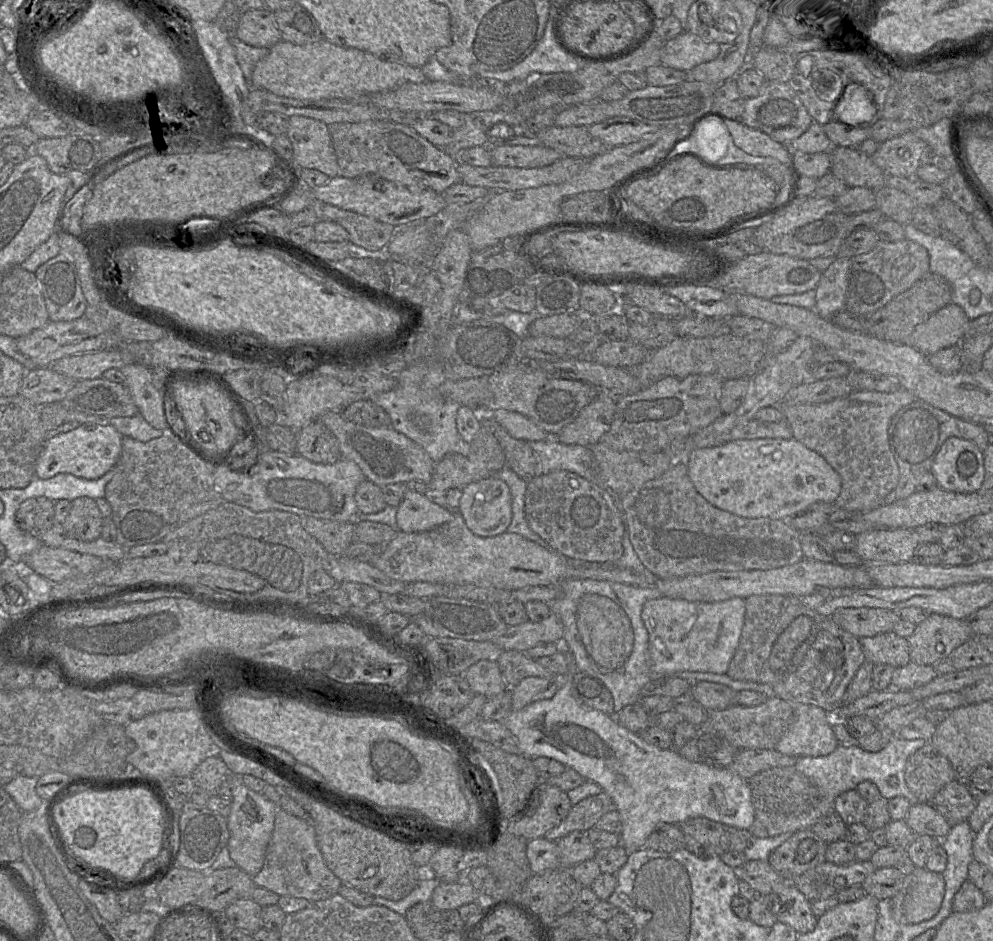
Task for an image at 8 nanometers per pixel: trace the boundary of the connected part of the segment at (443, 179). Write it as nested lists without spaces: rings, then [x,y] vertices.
[[[369,120],[333,123],[328,127],[341,176],[356,178],[375,175],[407,187],[431,189],[437,193],[460,181],[458,161],[443,148],[419,135],[412,126],[386,120]]]

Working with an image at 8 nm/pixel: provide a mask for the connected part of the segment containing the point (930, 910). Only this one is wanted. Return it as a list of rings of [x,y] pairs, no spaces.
[[[916,868],[910,890],[904,898],[904,915],[907,923],[916,924],[933,918],[939,911],[944,894],[942,873]]]

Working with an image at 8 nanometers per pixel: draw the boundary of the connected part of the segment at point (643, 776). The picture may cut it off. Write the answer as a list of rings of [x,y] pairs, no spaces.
[[[569,653],[569,671],[567,674],[560,678],[560,685],[555,695],[550,699],[539,700],[533,702],[521,710],[511,711],[508,716],[503,720],[504,725],[516,738],[519,746],[520,754],[534,759],[537,757],[546,757],[554,759],[564,764],[567,768],[574,769],[586,780],[596,783],[601,787],[602,791],[610,796],[612,799],[615,810],[618,811],[621,817],[623,830],[620,834],[621,845],[628,851],[638,850],[647,844],[647,840],[657,825],[661,824],[682,824],[688,819],[696,817],[704,817],[715,822],[723,823],[739,829],[749,830],[754,822],[754,808],[751,801],[751,792],[748,786],[748,780],[741,778],[739,775],[731,771],[728,767],[711,766],[703,763],[691,762],[683,758],[676,749],[661,749],[657,746],[647,743],[639,734],[633,733],[624,726],[620,725],[614,716],[609,716],[601,711],[586,707],[580,701],[577,701],[571,693],[573,676],[576,671],[576,665]]]

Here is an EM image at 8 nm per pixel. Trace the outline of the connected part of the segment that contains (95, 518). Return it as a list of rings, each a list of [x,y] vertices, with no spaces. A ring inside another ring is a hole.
[[[79,497],[72,501],[71,509],[62,526],[73,538],[93,541],[101,536],[103,520],[95,499]]]

